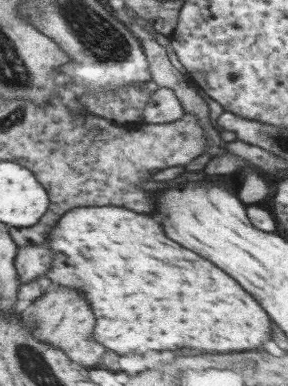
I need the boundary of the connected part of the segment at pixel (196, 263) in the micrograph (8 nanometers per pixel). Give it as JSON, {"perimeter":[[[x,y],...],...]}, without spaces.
{"perimeter":[[[99,206],[99,208],[73,208],[71,212],[67,212],[67,216],[60,216],[57,224],[50,228],[46,234],[46,240],[43,242],[51,251],[52,261],[46,277],[50,282],[56,282],[59,287],[73,288],[79,290],[83,294],[83,298],[87,300],[87,304],[91,304],[91,310],[95,312],[95,342],[103,344],[107,350],[117,352],[119,356],[123,354],[143,354],[147,350],[175,350],[175,348],[195,348],[195,350],[217,350],[217,352],[229,352],[229,350],[249,350],[249,348],[257,348],[263,340],[267,340],[269,334],[269,318],[263,312],[263,308],[233,280],[229,278],[225,272],[221,272],[217,266],[213,266],[211,262],[203,260],[201,256],[193,254],[191,250],[185,250],[183,246],[171,242],[169,238],[163,236],[161,226],[157,222],[153,222],[151,218],[143,216],[143,214],[135,214],[131,210],[125,208],[117,208],[117,206]]]}

